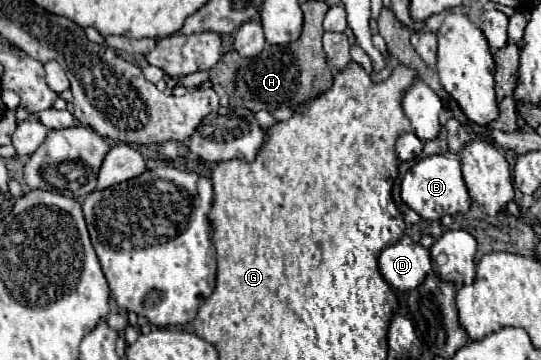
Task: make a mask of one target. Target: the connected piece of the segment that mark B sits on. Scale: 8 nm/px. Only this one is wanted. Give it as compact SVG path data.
M450 155L424 157L414 167L410 167L404 179L400 181L400 197L410 209L414 209L420 217L430 221L438 221L444 215L466 213L470 209L470 195L462 177L460 159Z

